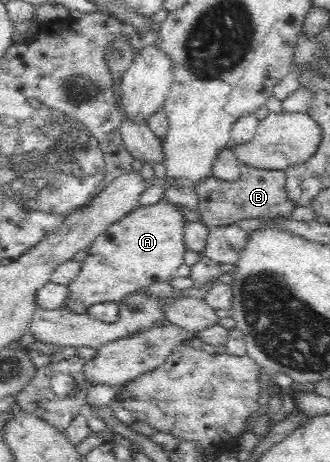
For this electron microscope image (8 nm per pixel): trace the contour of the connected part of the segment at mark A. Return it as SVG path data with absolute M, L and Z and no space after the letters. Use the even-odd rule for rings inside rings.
M165 197L153 206L142 206L127 214L89 246L88 256L82 263L77 278L69 284L70 298L64 307L77 313L87 313L87 308L93 304L118 302L130 293L147 289L153 282L169 281L176 276L177 269L185 262L183 256L185 256L187 247L184 240L184 229L187 224L179 206L171 204Z

